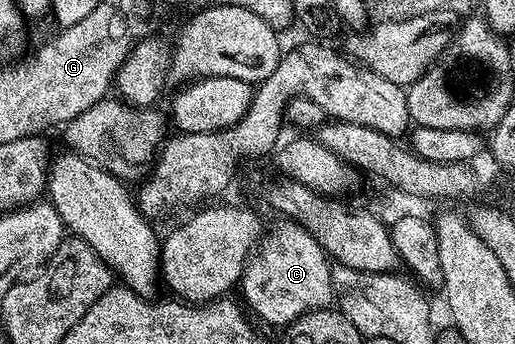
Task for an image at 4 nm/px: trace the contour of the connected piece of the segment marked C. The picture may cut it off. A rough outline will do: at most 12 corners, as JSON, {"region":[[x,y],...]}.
{"region":[[303,225],[276,226],[246,262],[241,300],[285,327],[336,297]]}

